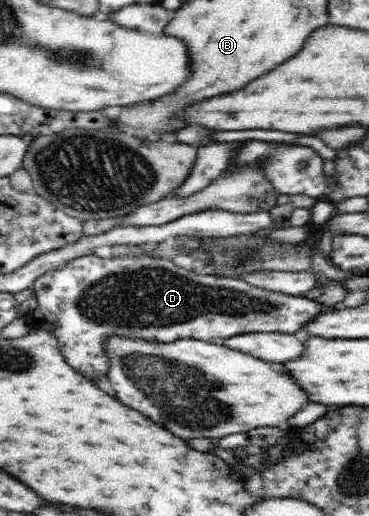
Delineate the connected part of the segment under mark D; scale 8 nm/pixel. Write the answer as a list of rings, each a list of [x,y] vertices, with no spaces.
[[[98,253],[80,256],[42,274],[35,280],[31,290],[37,300],[37,307],[29,312],[31,320],[27,322],[27,326],[30,329],[51,331],[57,337],[60,353],[69,362],[69,366],[89,380],[107,376],[110,356],[106,350],[106,342],[111,337],[129,337],[157,343],[170,343],[186,338],[221,343],[238,334],[297,333],[319,312],[329,310],[313,299],[264,290],[233,277],[196,273],[179,267],[169,259],[147,256],[112,257]]]

